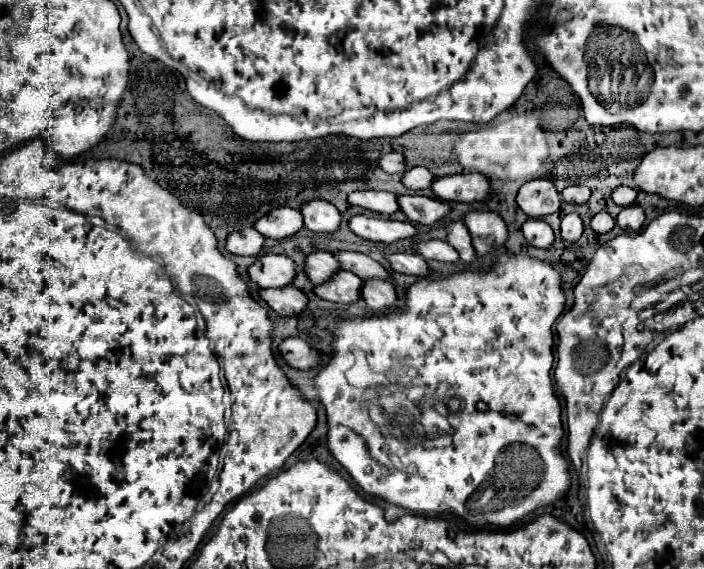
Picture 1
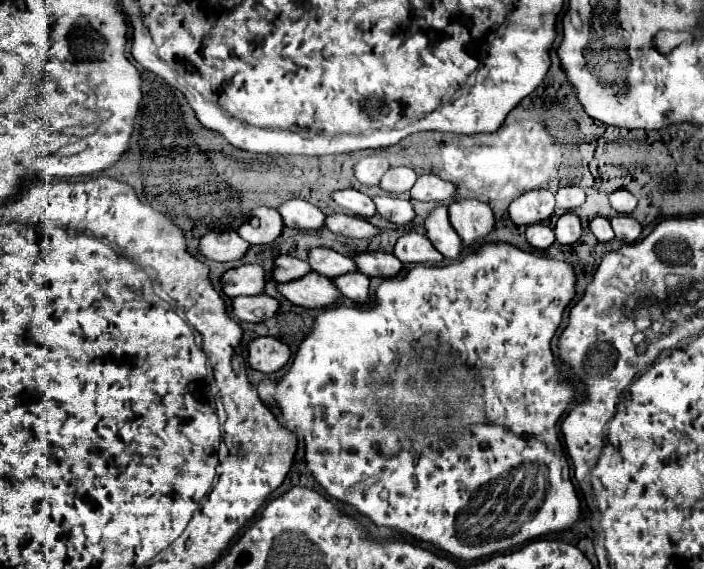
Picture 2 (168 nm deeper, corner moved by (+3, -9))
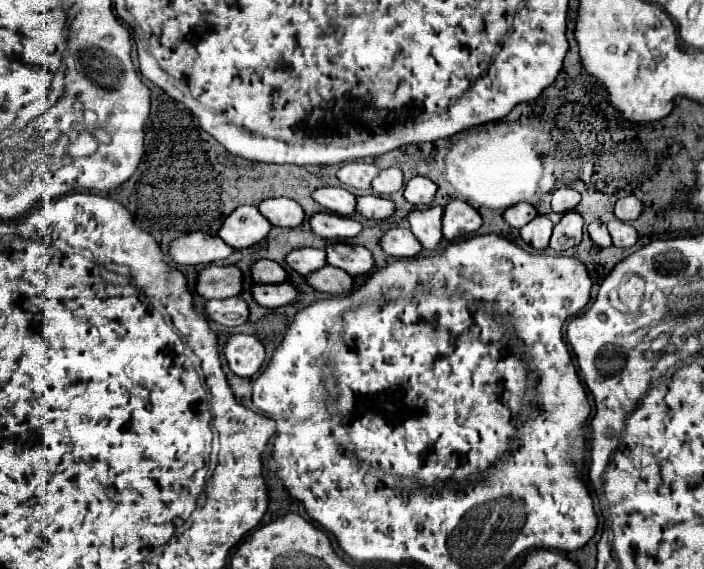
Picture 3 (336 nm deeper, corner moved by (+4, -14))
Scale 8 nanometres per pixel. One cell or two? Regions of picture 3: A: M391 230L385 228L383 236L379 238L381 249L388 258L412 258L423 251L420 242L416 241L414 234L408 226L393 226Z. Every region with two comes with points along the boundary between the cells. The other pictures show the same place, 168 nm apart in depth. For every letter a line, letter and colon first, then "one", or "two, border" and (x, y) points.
A: one

